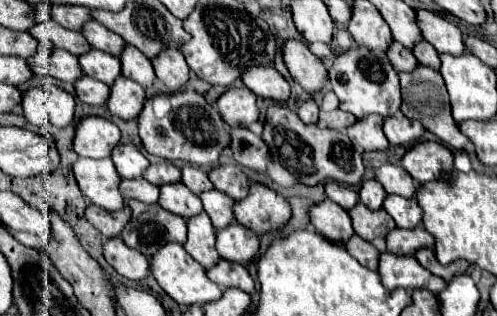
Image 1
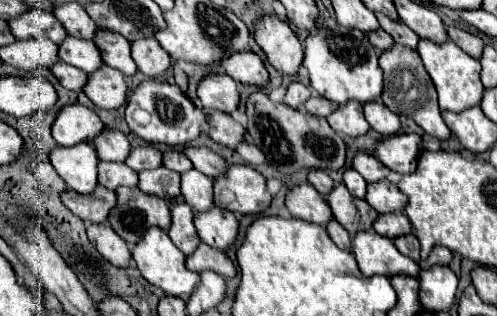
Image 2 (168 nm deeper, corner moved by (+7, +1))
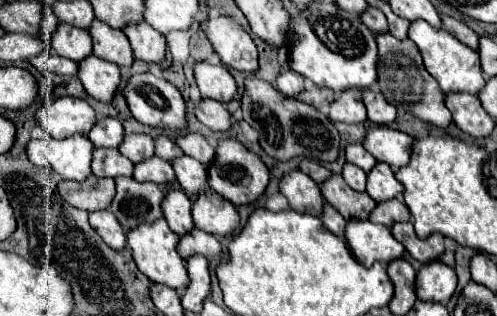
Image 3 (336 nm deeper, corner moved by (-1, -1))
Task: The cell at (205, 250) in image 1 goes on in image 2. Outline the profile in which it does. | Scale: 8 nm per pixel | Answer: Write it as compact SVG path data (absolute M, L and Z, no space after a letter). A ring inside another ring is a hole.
M182 202L182 204L174 204L170 210L172 210L172 226L168 230L168 236L184 254L190 254L200 244L200 236L196 234L194 228L192 208Z

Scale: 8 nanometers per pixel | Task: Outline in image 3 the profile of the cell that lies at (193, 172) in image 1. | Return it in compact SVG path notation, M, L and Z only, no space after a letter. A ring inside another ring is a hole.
M158 136L158 138L154 138L154 148L156 148L156 156L160 156L160 158L164 158L164 160L168 160L168 162L172 162L174 158L180 158L184 152L176 146L176 142L172 140L172 138L168 138L168 136Z

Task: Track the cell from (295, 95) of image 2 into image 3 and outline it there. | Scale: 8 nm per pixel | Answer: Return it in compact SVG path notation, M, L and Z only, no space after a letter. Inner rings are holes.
M282 70L276 78L276 88L286 96L296 96L298 92L304 90L304 78L298 72Z

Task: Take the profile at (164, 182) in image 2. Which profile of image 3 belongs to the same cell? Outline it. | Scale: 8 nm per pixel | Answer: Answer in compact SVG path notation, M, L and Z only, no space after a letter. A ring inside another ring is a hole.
M152 156L150 160L142 160L134 166L134 178L138 182L154 182L154 184L172 184L176 180L172 164Z

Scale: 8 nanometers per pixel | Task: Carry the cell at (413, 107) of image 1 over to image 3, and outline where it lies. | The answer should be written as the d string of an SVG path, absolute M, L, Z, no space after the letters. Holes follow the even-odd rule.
M390 32L378 34L378 86L380 92L388 102L392 102L396 108L402 108L406 112L412 112L414 116L438 126L438 128L448 128L452 118L448 108L444 106L444 92L440 92L440 86L432 76L428 76L428 70L422 64L420 50L406 38L406 40L396 40Z

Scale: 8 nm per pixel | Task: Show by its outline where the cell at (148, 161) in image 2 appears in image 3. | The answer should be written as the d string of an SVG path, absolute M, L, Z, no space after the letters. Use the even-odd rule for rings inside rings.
M126 134L118 150L136 164L154 156L154 140L148 134Z

